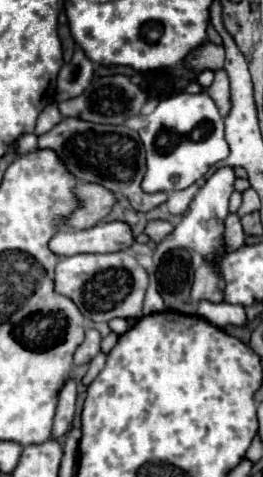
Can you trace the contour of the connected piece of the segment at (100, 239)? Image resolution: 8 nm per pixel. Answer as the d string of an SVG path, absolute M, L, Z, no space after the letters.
M98 223L82 231L58 231L50 249L58 257L78 255L78 253L114 253L130 249L134 235L128 223Z

